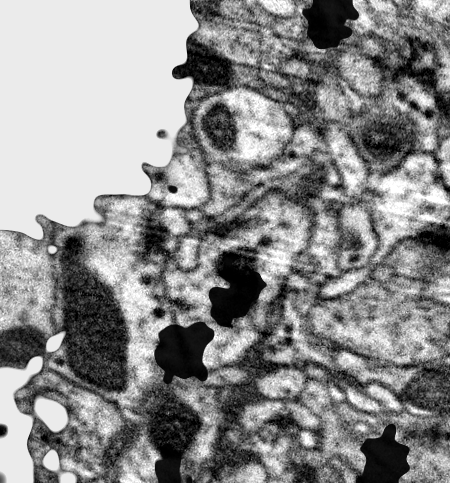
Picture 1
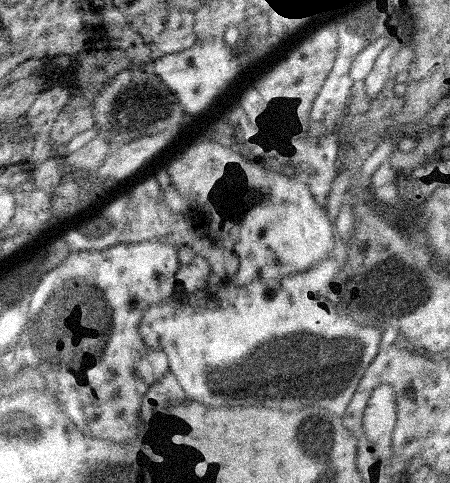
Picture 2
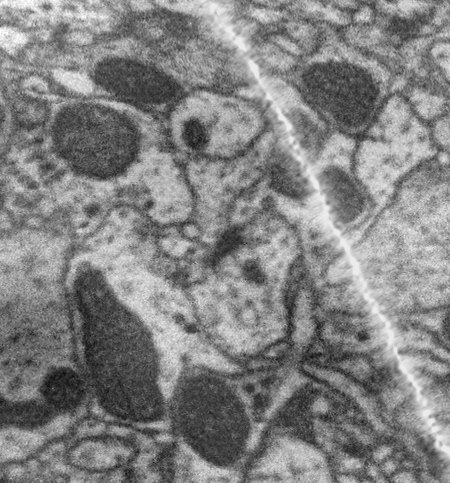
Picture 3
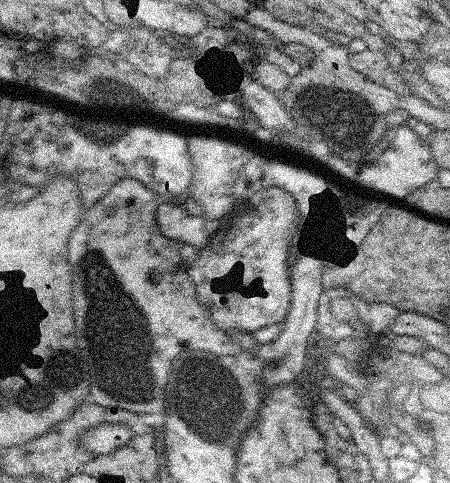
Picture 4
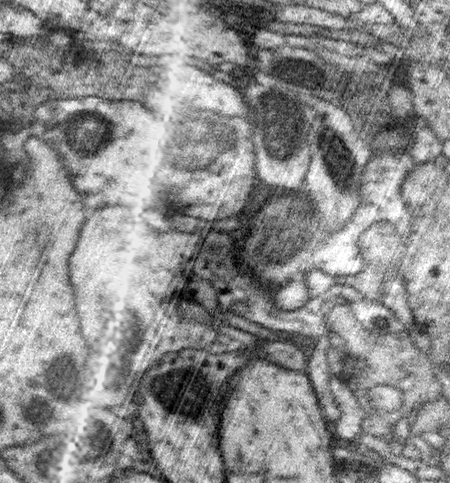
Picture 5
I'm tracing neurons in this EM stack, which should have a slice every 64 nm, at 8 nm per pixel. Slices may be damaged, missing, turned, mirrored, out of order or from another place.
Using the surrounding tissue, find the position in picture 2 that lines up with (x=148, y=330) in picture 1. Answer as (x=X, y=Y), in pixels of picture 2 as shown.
(x=304, y=308)

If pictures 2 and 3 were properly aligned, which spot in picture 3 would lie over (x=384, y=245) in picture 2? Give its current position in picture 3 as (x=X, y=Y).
(x=258, y=416)

